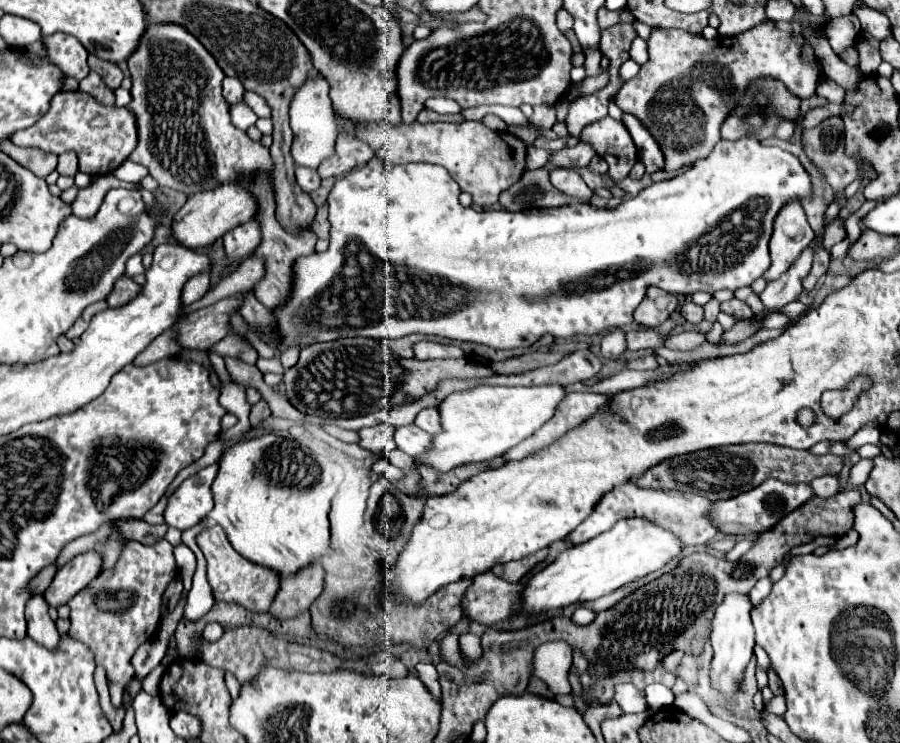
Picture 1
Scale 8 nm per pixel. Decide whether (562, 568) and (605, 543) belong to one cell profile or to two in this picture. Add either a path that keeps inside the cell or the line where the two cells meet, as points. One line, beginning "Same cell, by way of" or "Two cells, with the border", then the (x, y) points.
Same cell, by way of (580, 561)

